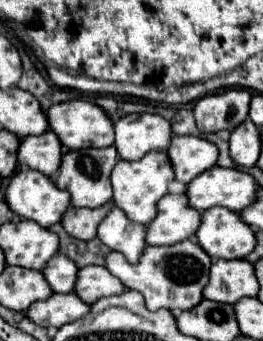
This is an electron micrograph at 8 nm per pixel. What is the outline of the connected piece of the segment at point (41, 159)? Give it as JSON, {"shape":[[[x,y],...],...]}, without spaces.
{"shape":[[[47,130],[41,136],[23,138],[23,142],[17,150],[19,164],[29,166],[31,170],[39,170],[47,178],[53,178],[57,174],[61,156],[63,156],[63,148],[51,130]]]}

